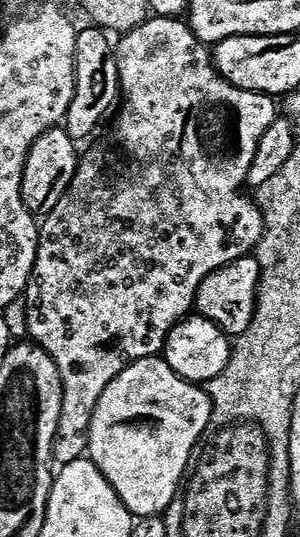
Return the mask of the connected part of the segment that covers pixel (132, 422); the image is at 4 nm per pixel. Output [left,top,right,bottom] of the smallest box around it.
[87,357,213,519]

